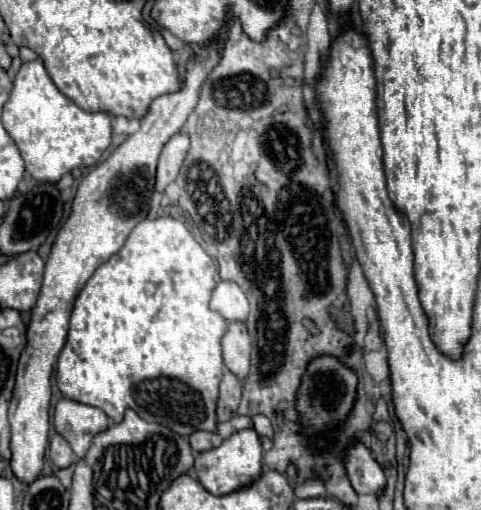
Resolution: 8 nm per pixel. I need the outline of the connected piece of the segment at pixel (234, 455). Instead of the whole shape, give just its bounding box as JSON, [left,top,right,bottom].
[194,430,262,494]

